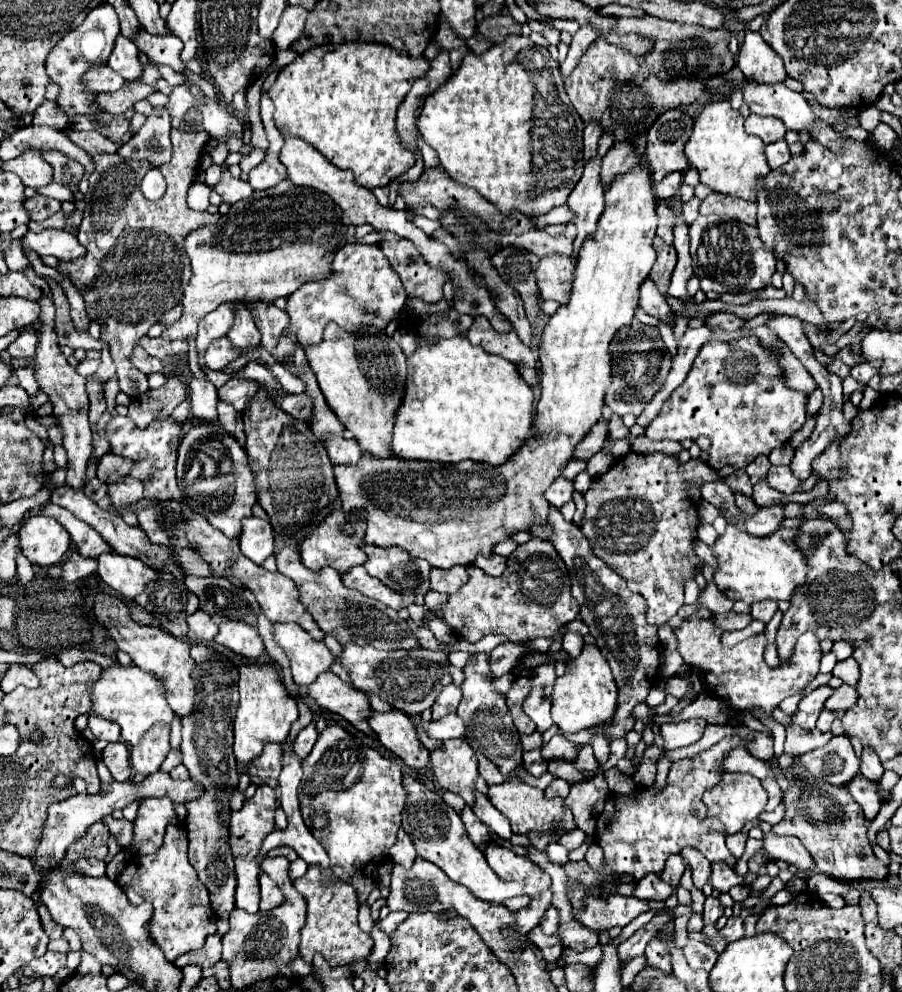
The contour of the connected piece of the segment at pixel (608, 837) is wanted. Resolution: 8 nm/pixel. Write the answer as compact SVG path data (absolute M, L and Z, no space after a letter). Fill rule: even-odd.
M731 736L723 738L719 744L705 752L699 752L693 758L673 762L667 776L667 786L661 792L639 786L627 796L615 794L613 798L609 798L605 802L605 810L597 818L595 832L597 844L603 848L605 854L605 866L594 871L585 862L567 862L563 866L569 876L567 888L571 888L573 882L583 882L585 886L601 886L601 882L611 880L611 872L637 876L637 880L641 880L649 872L661 874L665 860L671 854L680 853L685 846L697 848L709 862L723 860L733 866L735 858L725 846L723 826L721 822L717 822L715 828L715 822L707 818L707 808L701 796L707 788L715 786L721 780L723 772L719 770L719 760L723 760L723 756L735 746L747 748L743 738Z

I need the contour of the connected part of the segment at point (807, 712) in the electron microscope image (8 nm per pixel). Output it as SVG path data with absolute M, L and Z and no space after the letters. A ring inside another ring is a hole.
M821 686L817 690L813 690L809 696L801 698L797 712L793 714L793 724L805 728L805 730L813 730L815 722L819 718L819 712L823 710L825 700L833 694L833 690L829 686Z

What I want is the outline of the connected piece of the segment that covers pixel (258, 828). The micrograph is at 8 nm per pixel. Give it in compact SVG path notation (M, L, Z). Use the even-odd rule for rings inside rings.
M259 788L255 792L255 796L251 800L245 800L243 808L231 814L231 854L235 863L235 878L237 878L237 888L235 888L235 906L255 914L259 912L260 889L259 875L261 874L260 865L257 864L255 858L261 846L261 840L273 830L273 814L275 814L275 792L273 788Z

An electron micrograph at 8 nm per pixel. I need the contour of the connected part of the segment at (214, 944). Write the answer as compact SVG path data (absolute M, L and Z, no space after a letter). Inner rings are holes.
M213 934L205 940L205 946L201 950L183 954L175 960L177 968L183 968L187 964L197 964L197 966L213 966L215 962L221 960L221 936Z

